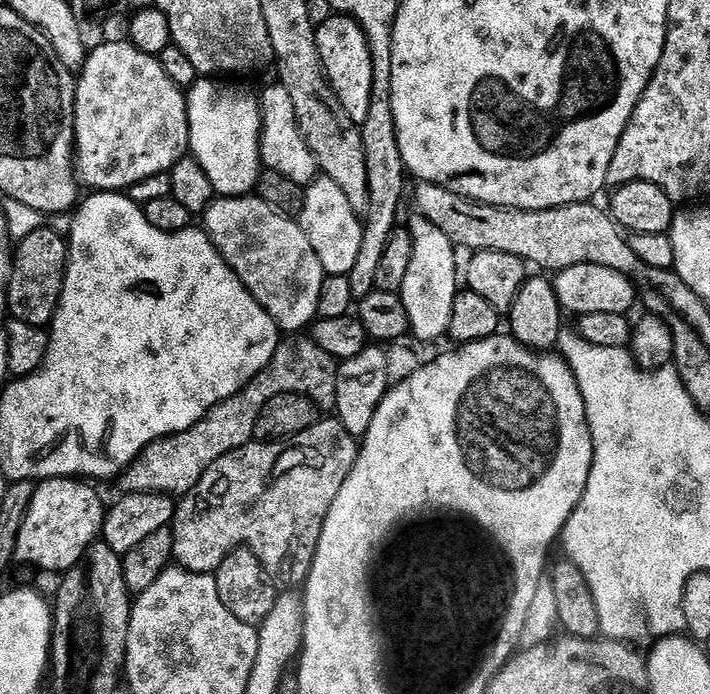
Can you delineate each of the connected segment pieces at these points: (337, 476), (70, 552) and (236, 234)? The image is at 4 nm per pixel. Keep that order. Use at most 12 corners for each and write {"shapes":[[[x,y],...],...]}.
{"shapes":[[[339,418],[218,458],[179,497],[175,563],[247,546],[312,569],[360,444]],[[80,478],[39,481],[15,563],[69,572],[106,504]],[[255,194],[203,231],[281,333],[317,319],[326,273],[300,223]]]}

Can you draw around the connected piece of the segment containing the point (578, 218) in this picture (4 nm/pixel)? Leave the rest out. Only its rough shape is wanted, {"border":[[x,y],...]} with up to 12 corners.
{"border":[[431,185],[434,227],[457,249],[514,254],[548,274],[610,266],[664,296],[675,270],[634,254],[596,202],[546,210],[479,204]]}

